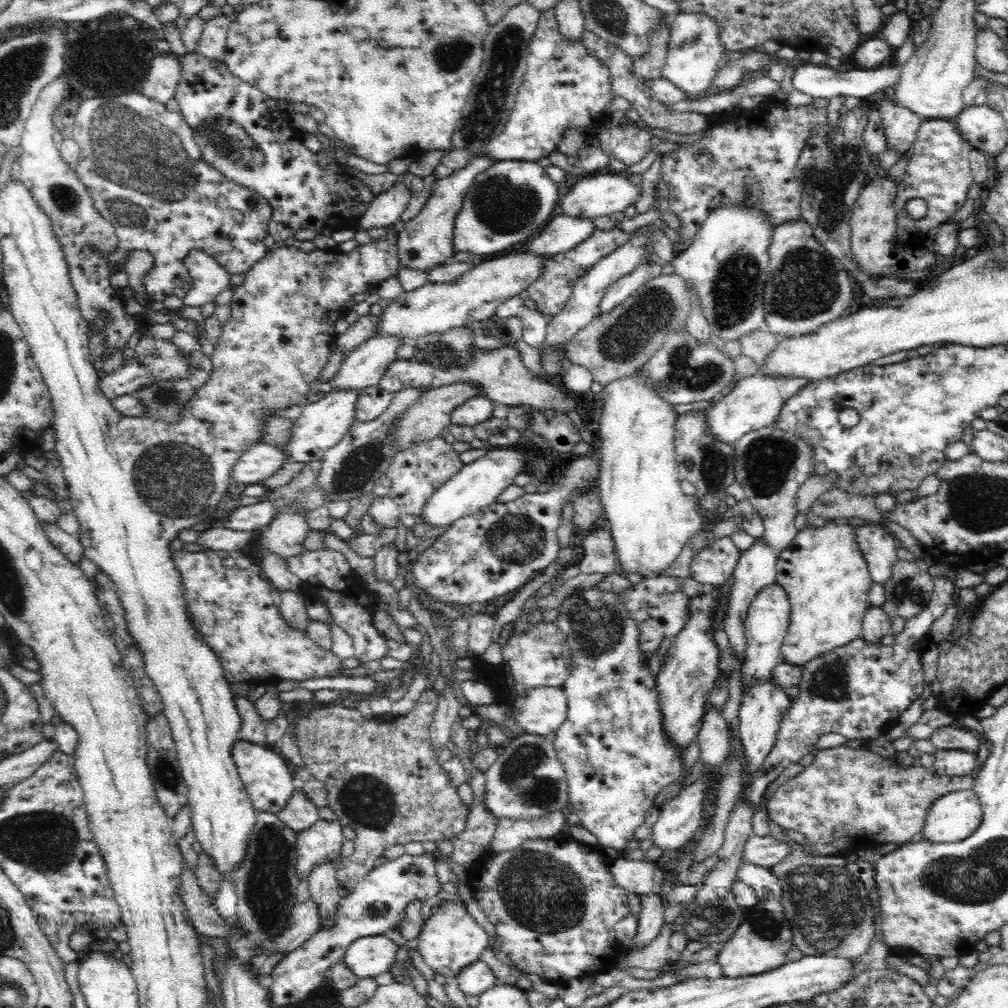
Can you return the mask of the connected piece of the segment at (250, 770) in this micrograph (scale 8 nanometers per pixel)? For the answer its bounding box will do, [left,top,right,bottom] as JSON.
[231,739,298,815]

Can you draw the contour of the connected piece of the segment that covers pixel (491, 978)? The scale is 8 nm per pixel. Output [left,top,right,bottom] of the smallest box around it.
[454,958,500,995]

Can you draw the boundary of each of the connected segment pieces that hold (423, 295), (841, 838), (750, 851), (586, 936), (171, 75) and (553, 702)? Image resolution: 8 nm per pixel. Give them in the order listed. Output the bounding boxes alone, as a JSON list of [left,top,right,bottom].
[[374,251,548,342],[767,745,975,858],[742,834,790,869],[468,834,629,984],[141,53,181,104],[510,687,567,736]]

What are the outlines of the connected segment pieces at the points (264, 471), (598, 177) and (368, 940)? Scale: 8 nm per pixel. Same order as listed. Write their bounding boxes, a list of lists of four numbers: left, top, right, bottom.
[[232,442,286,485],[558,172,642,218],[342,935,398,978]]

